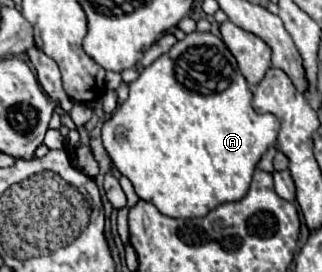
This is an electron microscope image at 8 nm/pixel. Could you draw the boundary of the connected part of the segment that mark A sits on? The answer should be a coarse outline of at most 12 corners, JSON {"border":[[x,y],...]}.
{"border":[[219,36],[129,86],[103,144],[139,198],[201,218],[247,194],[279,120]]}

